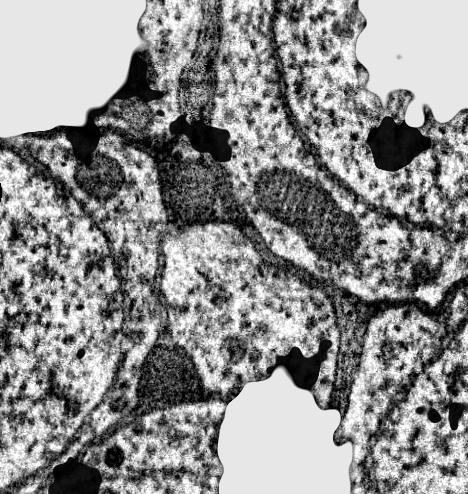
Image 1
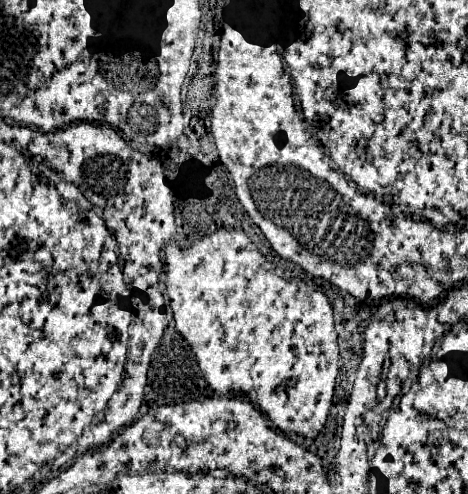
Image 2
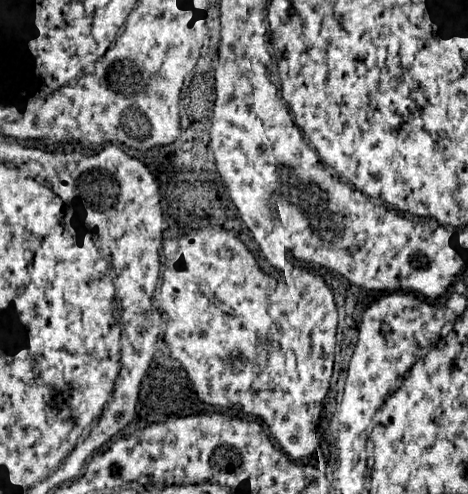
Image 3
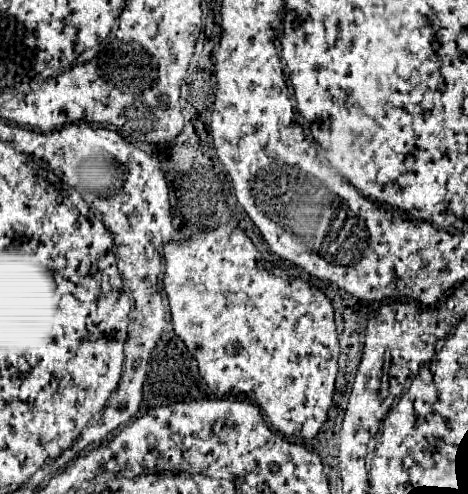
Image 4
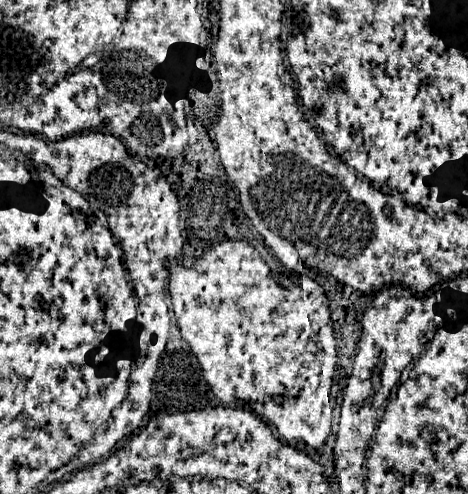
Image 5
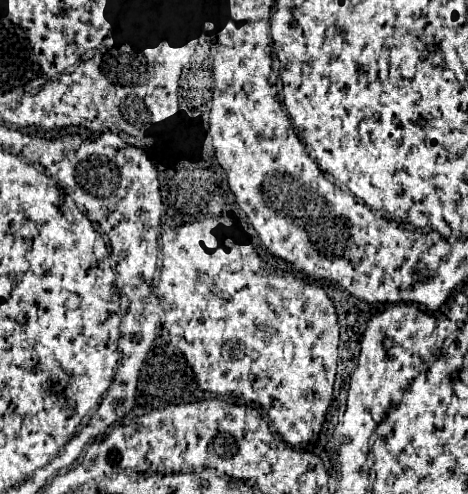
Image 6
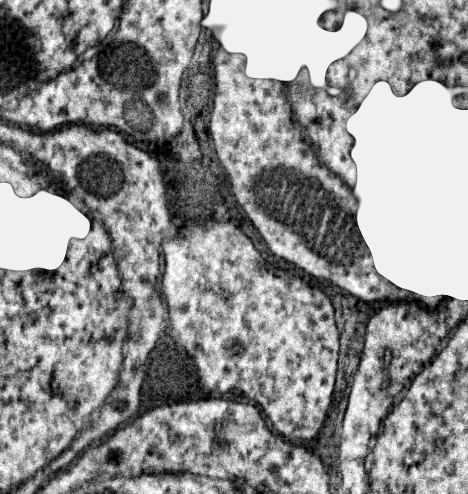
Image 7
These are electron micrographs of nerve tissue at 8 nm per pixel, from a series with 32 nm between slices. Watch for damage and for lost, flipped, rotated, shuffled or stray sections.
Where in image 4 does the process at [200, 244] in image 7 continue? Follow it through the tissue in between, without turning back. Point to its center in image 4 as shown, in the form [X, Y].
[276, 340]

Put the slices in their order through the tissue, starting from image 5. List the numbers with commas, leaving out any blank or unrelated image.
5, 2, 4, 7, 1, 6, 3

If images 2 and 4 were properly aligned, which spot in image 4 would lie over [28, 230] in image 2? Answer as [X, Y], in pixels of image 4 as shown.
[28, 230]

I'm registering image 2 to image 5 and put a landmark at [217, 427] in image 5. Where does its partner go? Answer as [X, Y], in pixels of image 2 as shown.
[214, 418]

